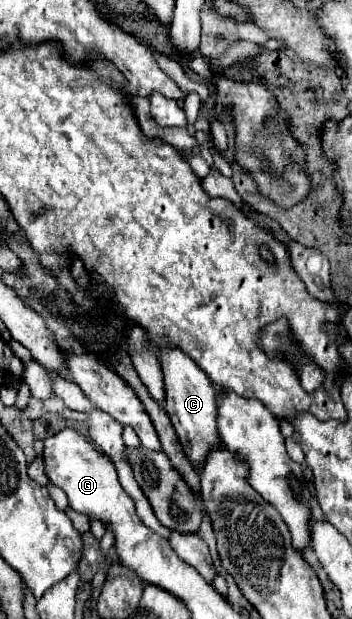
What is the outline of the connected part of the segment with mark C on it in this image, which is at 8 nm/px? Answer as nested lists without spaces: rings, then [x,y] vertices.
[[[165,343],[159,349],[159,363],[163,369],[163,381],[165,381],[165,411],[169,413],[173,427],[193,467],[201,469],[205,459],[205,449],[209,449],[209,445],[223,445],[221,439],[217,437],[217,427],[215,427],[217,399],[215,399],[213,385],[209,377],[199,369],[199,365],[187,353],[183,353],[177,345]]]

